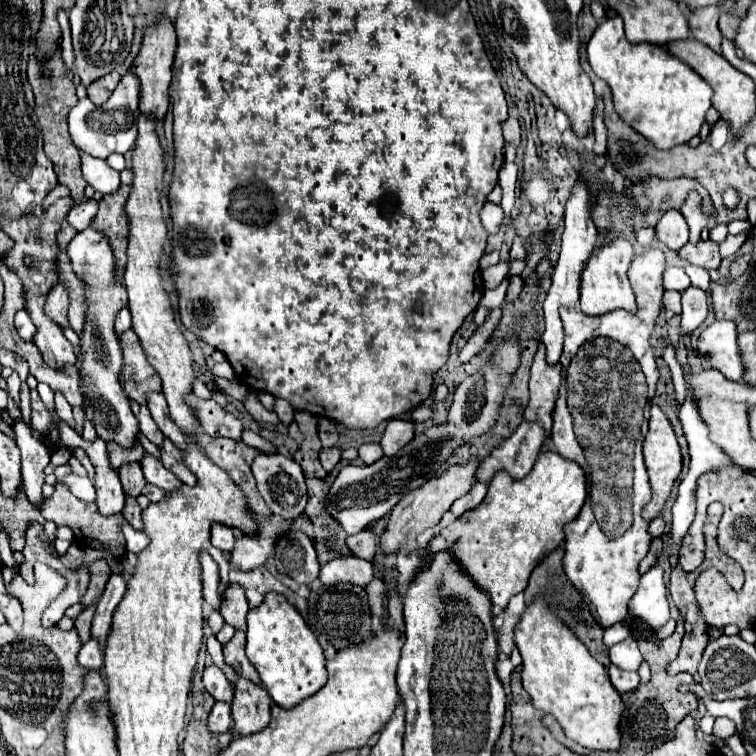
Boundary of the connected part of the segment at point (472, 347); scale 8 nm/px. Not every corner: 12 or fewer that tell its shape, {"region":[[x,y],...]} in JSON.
{"region":[[503,308],[489,312],[473,336],[459,352],[459,360],[467,364],[481,352],[493,330],[499,326]]}

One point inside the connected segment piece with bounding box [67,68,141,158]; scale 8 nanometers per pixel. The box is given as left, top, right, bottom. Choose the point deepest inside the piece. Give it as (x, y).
(97, 130)

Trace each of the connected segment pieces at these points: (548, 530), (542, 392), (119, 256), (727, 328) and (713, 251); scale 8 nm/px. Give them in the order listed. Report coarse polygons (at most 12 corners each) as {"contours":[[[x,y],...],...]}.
{"contours":[[[549,448],[519,482],[431,538],[489,592],[525,590],[585,500],[585,470]],[[539,344],[525,418],[551,430],[561,382],[559,364],[545,362]],[[131,186],[99,202],[91,226],[103,230],[115,256],[115,276],[127,262],[127,212]],[[715,320],[699,334],[705,368],[743,380],[737,326]],[[685,244],[679,256],[707,270],[719,268],[719,246]]]}

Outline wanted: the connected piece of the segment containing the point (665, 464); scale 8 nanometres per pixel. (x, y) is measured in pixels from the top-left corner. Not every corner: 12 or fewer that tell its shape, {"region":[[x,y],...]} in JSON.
{"region":[[653,404],[643,444],[653,490],[643,518],[661,514],[681,472],[669,418]]}

